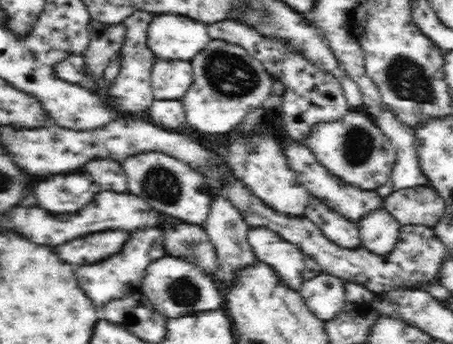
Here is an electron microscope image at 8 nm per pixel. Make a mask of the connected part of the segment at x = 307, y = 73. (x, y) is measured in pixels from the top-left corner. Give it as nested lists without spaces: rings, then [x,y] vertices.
[[[234,19],[208,24],[208,33],[214,40],[224,40],[230,44],[242,46],[254,58],[262,62],[264,68],[277,79],[277,82],[283,84],[279,110],[284,118],[285,133],[282,137],[305,141],[313,124],[338,120],[349,111],[340,79],[332,72],[320,69],[314,61],[310,61],[302,53],[302,49],[290,45],[286,37],[264,35],[246,23]]]

